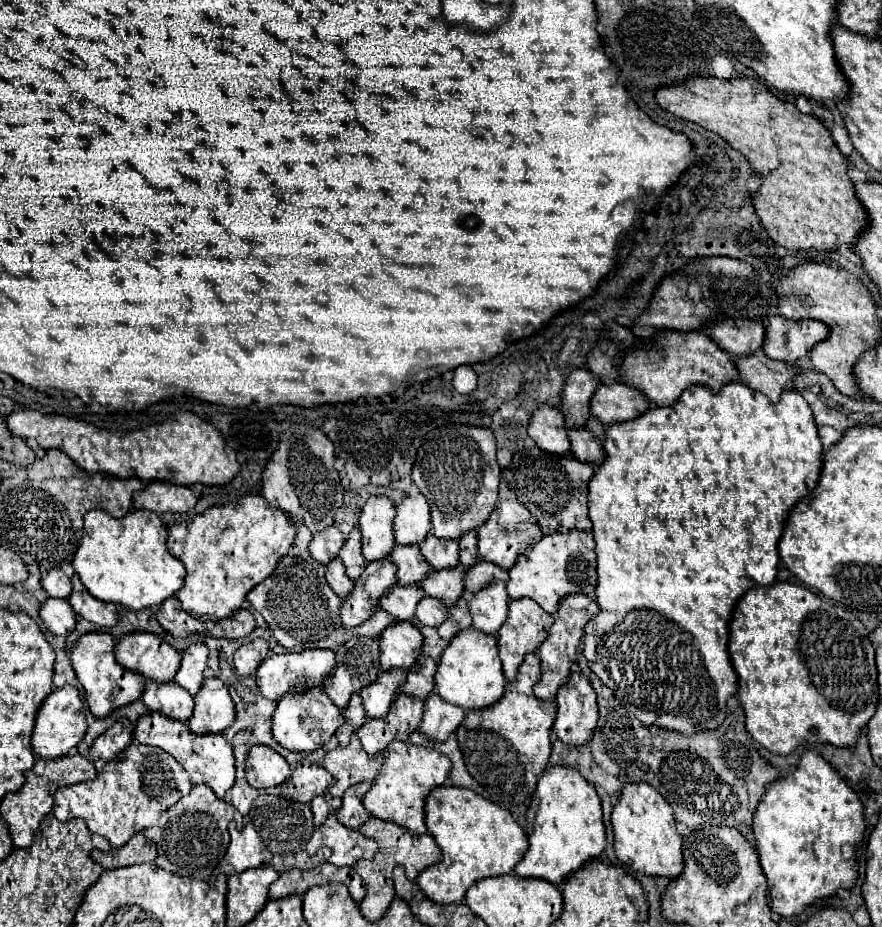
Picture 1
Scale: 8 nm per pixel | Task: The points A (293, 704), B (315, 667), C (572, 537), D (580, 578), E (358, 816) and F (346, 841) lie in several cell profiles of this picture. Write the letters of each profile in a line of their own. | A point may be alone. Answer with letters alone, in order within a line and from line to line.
A
B
C D
E
F

